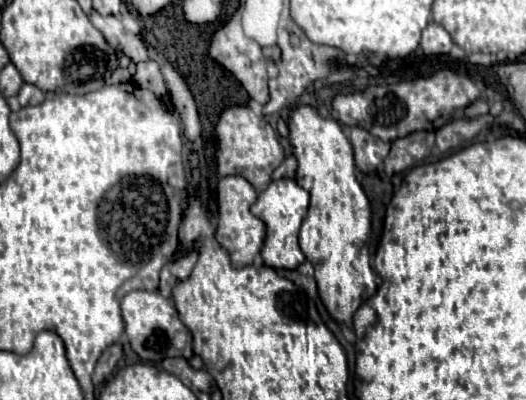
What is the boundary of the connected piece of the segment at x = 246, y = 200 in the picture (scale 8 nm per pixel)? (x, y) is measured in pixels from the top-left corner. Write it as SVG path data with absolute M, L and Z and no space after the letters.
M225 176L217 184L217 208L219 208L219 222L215 238L231 256L233 268L243 268L253 262L255 254L261 250L261 242L265 238L265 224L255 218L249 208L257 200L257 192L243 176Z

